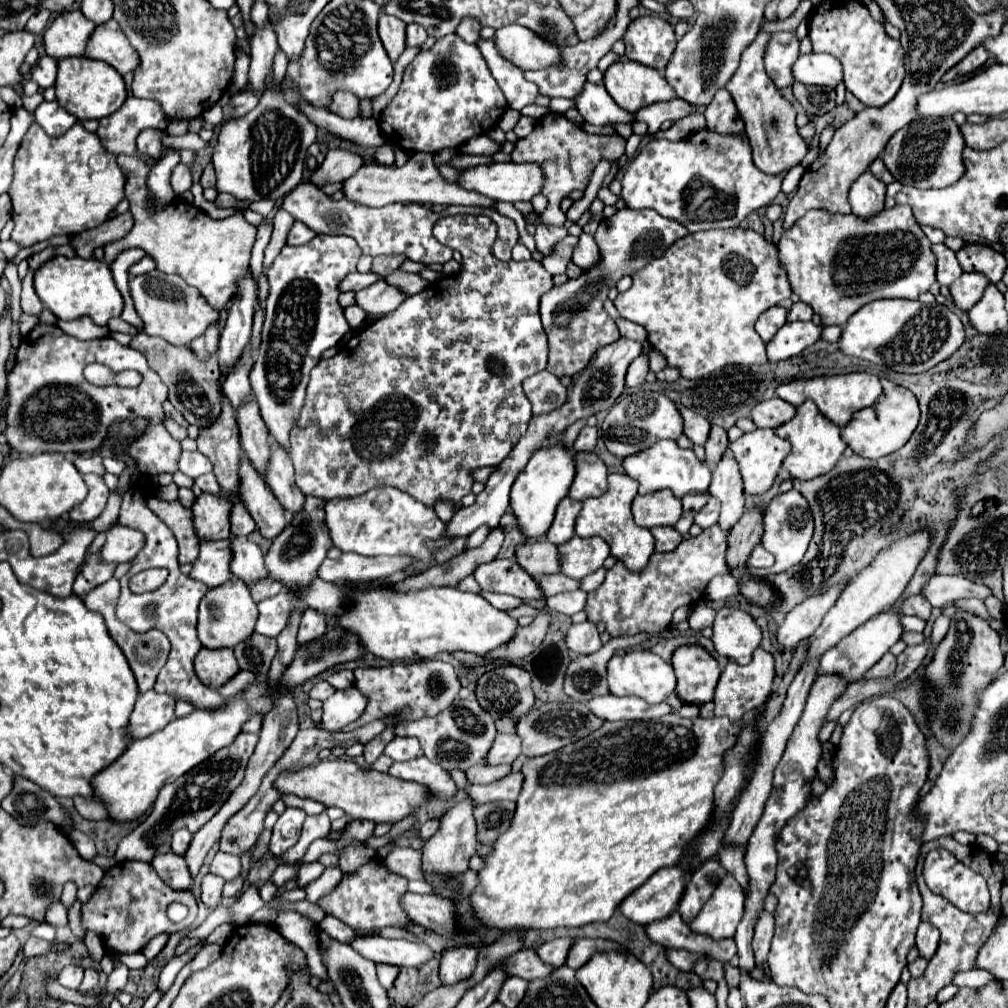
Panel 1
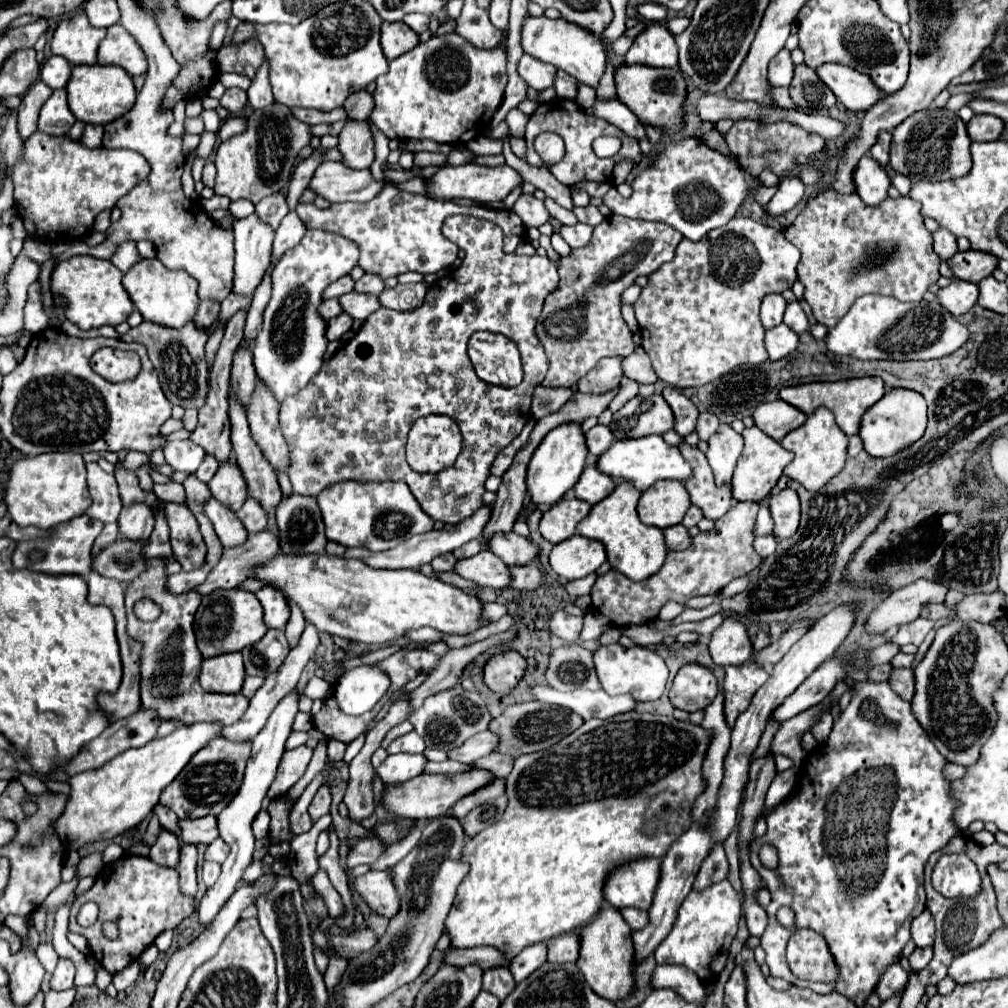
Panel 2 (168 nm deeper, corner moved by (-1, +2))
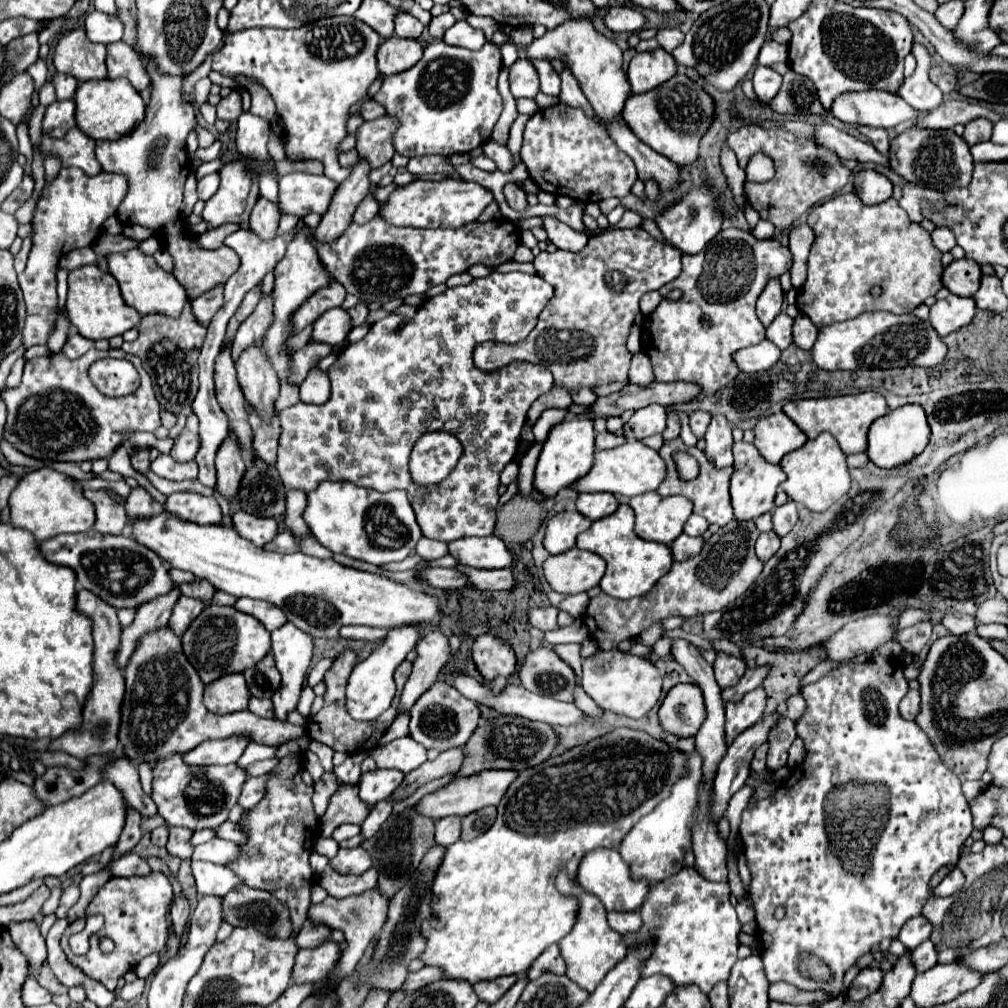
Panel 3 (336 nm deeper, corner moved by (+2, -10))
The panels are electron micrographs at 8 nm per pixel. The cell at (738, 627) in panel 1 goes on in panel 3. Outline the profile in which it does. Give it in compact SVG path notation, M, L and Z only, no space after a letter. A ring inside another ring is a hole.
M719 651L717 659L713 663L713 669L715 669L715 679L717 679L719 687L725 689L725 687L733 687L743 677L747 665L741 657L727 655L727 653Z

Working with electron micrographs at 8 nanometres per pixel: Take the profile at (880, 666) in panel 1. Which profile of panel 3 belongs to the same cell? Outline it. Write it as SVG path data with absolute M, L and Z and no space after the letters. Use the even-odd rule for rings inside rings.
M909 689L909 693L901 699L899 711L905 719L915 719L915 715L919 713L919 691Z

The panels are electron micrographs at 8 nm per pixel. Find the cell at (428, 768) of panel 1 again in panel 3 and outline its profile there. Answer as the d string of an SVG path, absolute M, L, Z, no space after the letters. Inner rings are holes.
M375 769L363 773L359 781L359 797L365 803L375 805L377 801L389 797L403 783L403 777L405 773L401 773L399 769Z

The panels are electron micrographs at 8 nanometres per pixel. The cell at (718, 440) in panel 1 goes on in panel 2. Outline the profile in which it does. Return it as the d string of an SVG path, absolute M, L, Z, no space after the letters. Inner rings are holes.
M702 411L698 415L698 421L696 421L696 433L702 441L706 441L716 429L718 429L718 417L714 413L708 413L708 411Z

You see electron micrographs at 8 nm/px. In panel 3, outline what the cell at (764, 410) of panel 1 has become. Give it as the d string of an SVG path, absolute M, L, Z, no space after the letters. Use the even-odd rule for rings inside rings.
M775 413L759 419L753 431L755 447L771 463L779 463L783 455L799 449L807 441L807 435L785 413Z

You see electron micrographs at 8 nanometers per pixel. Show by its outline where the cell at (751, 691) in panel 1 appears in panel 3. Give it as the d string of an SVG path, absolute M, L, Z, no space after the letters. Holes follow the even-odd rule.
M753 689L749 693L743 695L743 699L739 703L727 701L727 725L725 725L725 735L727 735L727 743L731 745L731 741L743 733L743 729L751 727L753 723L757 723L763 717L765 711L765 689Z

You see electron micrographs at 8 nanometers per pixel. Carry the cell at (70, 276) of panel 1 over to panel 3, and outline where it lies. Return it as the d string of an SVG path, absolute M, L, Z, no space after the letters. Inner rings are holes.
M83 265L69 273L69 291L67 291L67 315L77 333L85 339L111 339L113 335L123 335L131 327L137 327L141 317L135 309L127 307L115 277L107 271L97 269L95 265Z

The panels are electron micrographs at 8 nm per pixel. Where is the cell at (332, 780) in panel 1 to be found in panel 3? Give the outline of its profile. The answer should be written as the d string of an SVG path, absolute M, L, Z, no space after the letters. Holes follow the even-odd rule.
M495 769L477 773L477 775L471 775L471 777L457 777L451 783L443 785L441 789L437 789L433 793L427 793L415 805L415 809L419 813L423 813L423 817L429 817L433 821L443 819L443 817L449 817L449 815L461 815L463 817L463 815L469 815L473 811L479 811L479 809L483 809L487 805L497 805L515 777L517 777L515 771L495 771Z

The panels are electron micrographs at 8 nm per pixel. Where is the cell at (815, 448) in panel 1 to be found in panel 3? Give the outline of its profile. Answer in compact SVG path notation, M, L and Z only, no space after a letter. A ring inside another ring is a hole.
M821 433L817 439L809 439L803 447L787 453L781 459L781 469L787 473L787 481L781 483L781 489L789 495L789 499L805 505L811 511L823 511L831 507L849 489L845 455L831 433Z

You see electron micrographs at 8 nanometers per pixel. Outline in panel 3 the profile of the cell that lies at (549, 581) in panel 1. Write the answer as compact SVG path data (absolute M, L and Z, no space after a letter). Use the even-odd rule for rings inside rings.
M459 565L463 573L467 573L469 581L477 589L489 589L489 591L511 591L515 587L515 577L511 569L471 569L465 565Z

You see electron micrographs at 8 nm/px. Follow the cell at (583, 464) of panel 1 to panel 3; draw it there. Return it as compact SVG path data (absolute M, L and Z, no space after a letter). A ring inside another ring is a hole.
M579 493L575 507L589 519L601 519L617 509L617 499L611 493Z

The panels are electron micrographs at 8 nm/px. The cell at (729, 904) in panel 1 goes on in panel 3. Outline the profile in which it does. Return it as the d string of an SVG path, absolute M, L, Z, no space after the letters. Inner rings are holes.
M683 867L677 875L663 879L661 883L655 883L647 895L647 901L643 903L643 929L641 933L633 933L625 937L625 943L631 945L635 941L641 941L647 937L649 931L655 931L655 951L647 959L643 975L667 975L675 981L679 987L697 985L703 993L709 993L717 983L727 981L731 967L737 961L737 949L739 949L739 931L741 923L737 919L735 907L729 901L729 885L727 883L711 883L703 881L699 875L695 875L693 867Z

